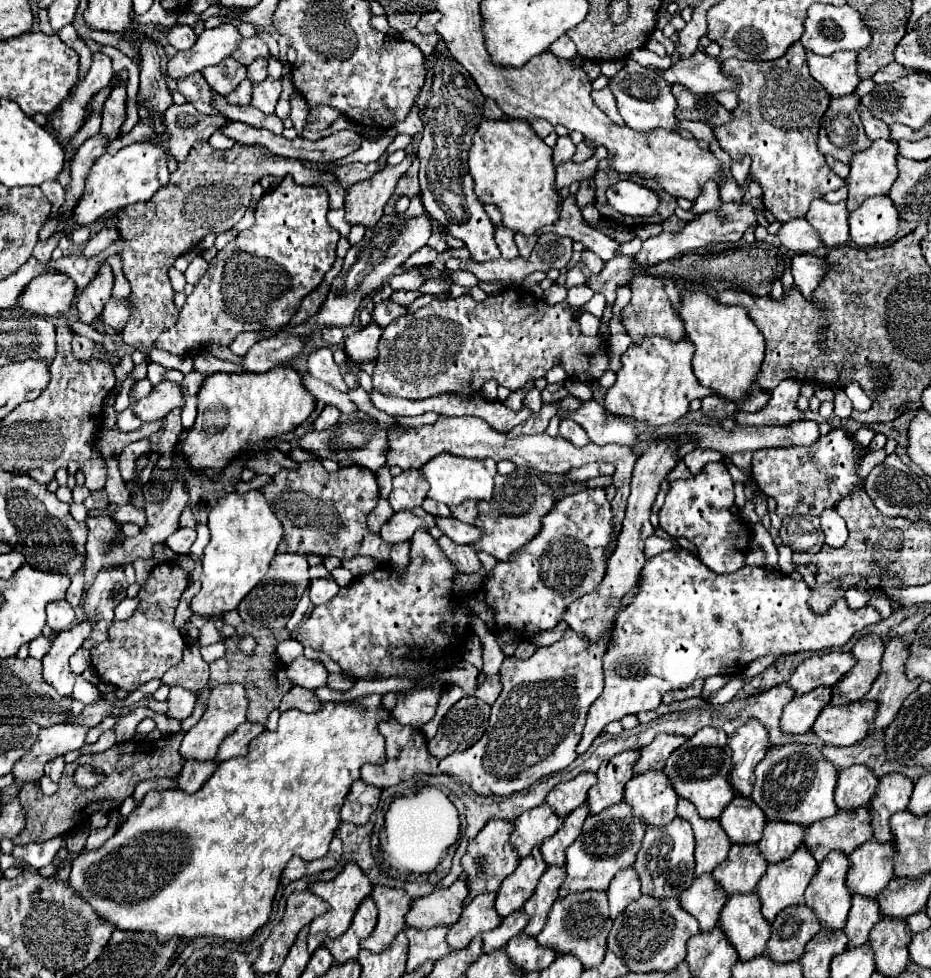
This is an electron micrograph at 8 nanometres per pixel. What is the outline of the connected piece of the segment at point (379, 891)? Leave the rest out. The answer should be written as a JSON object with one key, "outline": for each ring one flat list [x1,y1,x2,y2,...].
{"outline":[[376,885,370,897,378,909,378,923,372,935,360,941,360,949,380,953,386,951,392,939,404,929,404,915,410,909,412,901,402,889,390,889,382,885]]}

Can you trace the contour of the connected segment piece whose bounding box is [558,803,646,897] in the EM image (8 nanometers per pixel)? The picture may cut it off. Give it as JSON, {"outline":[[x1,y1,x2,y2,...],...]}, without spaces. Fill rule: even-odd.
{"outline":[[626,803,612,805,600,815,586,817,580,837,566,849,566,879,558,895,566,897,570,893,582,893,588,889,606,891,618,871,634,865,644,829,646,825,632,815,632,809]]}

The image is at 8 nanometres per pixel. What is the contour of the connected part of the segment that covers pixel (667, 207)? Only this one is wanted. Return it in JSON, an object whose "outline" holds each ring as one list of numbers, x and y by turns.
{"outline":[[660,191,660,197,662,197,662,203,660,203,660,221,666,221,668,217,674,215,674,209,678,207,678,203,676,203,676,197,668,195,666,191]]}

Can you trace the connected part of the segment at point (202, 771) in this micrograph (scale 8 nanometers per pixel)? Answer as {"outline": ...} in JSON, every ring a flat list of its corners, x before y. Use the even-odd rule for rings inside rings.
{"outline":[[194,759,186,761,180,771,180,777,178,777,178,787,186,793,198,791,204,785,204,781,208,781,208,777,214,773,216,767,218,765,212,759,208,763,196,763]]}

